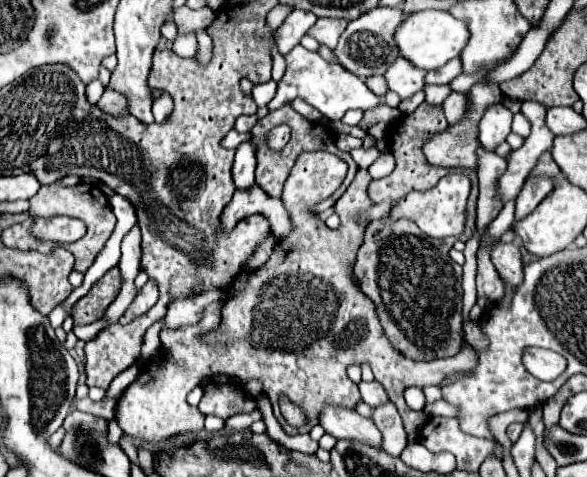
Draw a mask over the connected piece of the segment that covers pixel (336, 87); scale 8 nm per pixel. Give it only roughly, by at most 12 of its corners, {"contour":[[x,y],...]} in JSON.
{"contour":[[296,45],[268,109],[302,97],[330,121],[382,103],[364,81]]}

